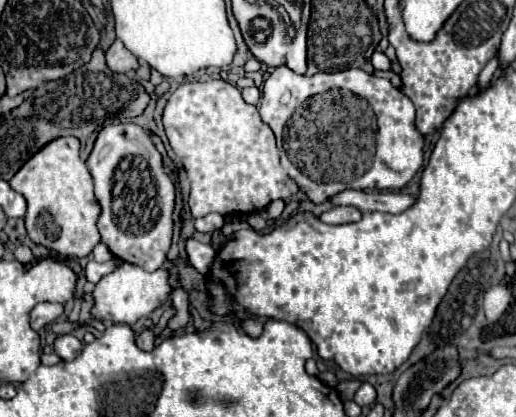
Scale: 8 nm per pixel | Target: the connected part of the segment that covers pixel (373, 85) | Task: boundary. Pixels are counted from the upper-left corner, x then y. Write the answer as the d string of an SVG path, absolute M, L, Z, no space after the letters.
M279 66L263 84L259 114L277 138L283 172L299 184L313 204L323 204L343 190L399 190L423 166L425 138L415 128L413 102L389 80L365 74L363 70L351 68L333 74L317 72L315 76L305 76L291 72L287 66Z

